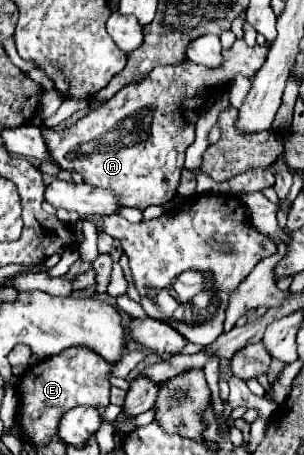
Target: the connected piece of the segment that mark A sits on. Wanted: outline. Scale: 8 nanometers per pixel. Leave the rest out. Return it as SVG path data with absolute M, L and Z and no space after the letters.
M236 41L224 51L224 63L216 71L188 59L174 67L158 65L144 81L126 85L108 105L90 111L70 129L58 133L40 125L48 153L60 169L78 171L92 187L112 189L124 207L144 211L150 205L164 205L176 195L184 153L194 143L194 125L208 101L208 89L230 83L236 73L254 77L268 47L268 43L248 47L244 41Z

